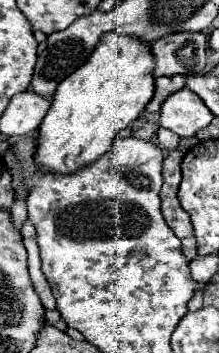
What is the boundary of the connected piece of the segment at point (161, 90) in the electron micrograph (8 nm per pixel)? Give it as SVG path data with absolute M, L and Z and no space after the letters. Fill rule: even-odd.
M171 75L171 77L157 77L155 79L155 95L153 99L147 103L147 111L157 113L161 103L175 91L179 91L185 85L185 75Z

